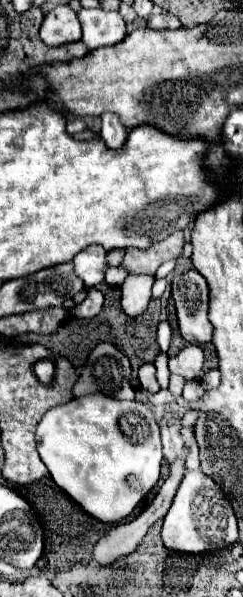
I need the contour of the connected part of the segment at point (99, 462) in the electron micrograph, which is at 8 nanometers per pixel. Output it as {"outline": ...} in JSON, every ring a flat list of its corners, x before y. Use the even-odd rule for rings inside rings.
{"outline":[[86,395,72,399,66,405,50,409,36,429,38,453,48,467,54,483,66,491,90,517,102,523,118,523,126,519,136,505,152,491,160,479,162,443,160,427,150,411,140,411,138,401,118,401,106,395],[120,419,132,419,132,435,128,437,120,429]]}

